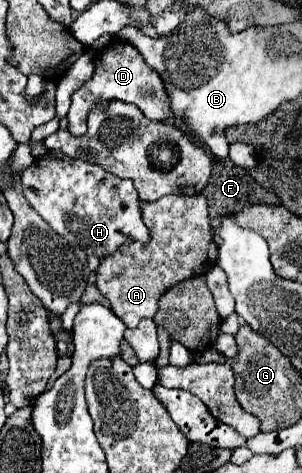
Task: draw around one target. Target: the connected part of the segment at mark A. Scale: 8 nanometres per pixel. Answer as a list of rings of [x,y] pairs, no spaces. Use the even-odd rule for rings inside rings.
[[[166,195],[154,203],[140,203],[144,223],[152,233],[150,243],[132,241],[116,255],[104,257],[98,267],[96,285],[110,299],[110,309],[126,323],[136,327],[140,319],[154,317],[160,295],[172,285],[208,273],[216,265],[218,247],[208,227],[208,205],[204,195]]]

